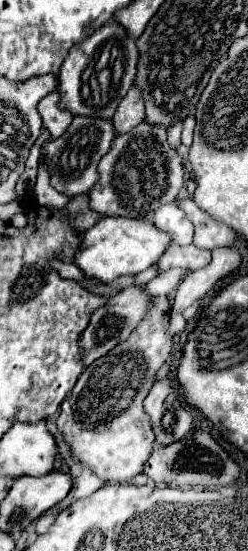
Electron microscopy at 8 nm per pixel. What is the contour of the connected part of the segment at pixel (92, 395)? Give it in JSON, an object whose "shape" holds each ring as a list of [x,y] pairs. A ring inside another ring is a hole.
{"shape":[[[155,297],[155,307],[147,311],[145,319],[133,329],[129,339],[119,343],[115,349],[111,349],[105,357],[91,363],[79,377],[77,385],[71,391],[71,397],[67,397],[61,403],[61,413],[57,417],[59,433],[63,435],[65,443],[69,445],[71,457],[83,465],[87,465],[99,479],[105,483],[127,483],[135,475],[143,471],[145,459],[153,451],[153,431],[149,427],[149,415],[145,415],[143,401],[153,385],[153,375],[157,369],[165,363],[165,359],[171,353],[173,339],[167,335],[169,329],[169,299],[167,297]]]}

